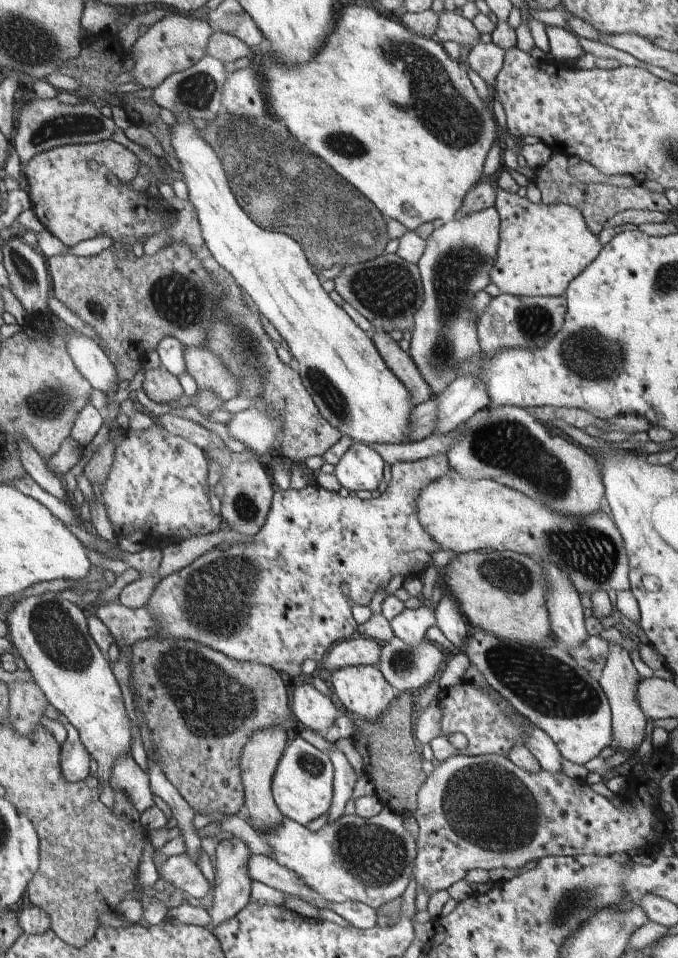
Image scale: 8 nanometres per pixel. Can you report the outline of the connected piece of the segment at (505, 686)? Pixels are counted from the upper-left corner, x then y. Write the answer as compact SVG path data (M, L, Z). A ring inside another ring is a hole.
M475 628L470 633L464 652L470 664L476 665L486 678L487 683L498 694L523 715L530 723L541 728L554 741L560 754L566 760L576 764L586 764L588 760L598 756L600 750L611 746L613 739L611 708L600 686L588 671L581 667L564 648L550 644L543 645L520 644L519 641L499 638L489 631Z

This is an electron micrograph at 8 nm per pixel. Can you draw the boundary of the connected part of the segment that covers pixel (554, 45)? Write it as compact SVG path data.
M545 25L545 31L551 51L549 60L558 60L561 64L569 64L567 60L576 60L579 56L586 54L578 43L576 35L568 32L565 27Z

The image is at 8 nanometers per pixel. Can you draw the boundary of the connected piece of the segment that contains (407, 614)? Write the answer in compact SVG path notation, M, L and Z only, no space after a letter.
M422 604L417 609L404 609L398 616L389 620L393 633L406 644L418 646L426 639L426 630L435 626L435 613Z

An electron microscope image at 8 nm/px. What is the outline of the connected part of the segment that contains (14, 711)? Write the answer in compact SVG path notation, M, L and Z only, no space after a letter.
M32 681L9 684L9 720L23 735L33 733L40 724L40 716L49 703L38 685Z

